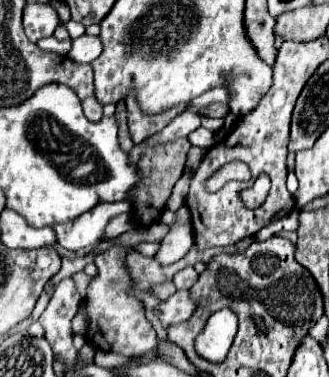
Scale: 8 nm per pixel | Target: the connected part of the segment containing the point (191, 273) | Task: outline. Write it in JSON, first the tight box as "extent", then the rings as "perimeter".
{"extent":[173,267,199,290],"perimeter":[[[188,267],[180,270],[173,278],[173,283],[177,290],[190,289],[198,280],[199,274],[194,267]]]}

